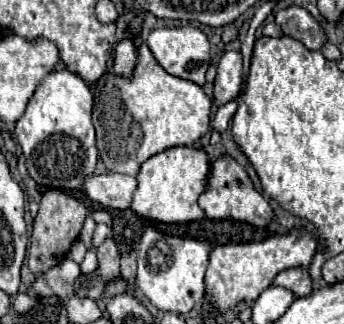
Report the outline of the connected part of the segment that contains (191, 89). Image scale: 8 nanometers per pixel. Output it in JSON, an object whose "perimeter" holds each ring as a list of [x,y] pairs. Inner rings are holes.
{"perimeter":[[[146,44],[138,48],[138,64],[132,78],[116,78],[106,72],[98,80],[94,92],[92,122],[100,158],[110,172],[136,176],[140,164],[150,156],[174,146],[192,146],[210,130],[212,100],[204,90],[190,82],[168,74],[152,56]]]}

